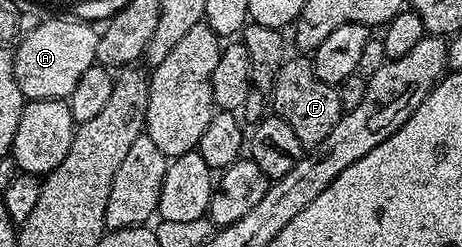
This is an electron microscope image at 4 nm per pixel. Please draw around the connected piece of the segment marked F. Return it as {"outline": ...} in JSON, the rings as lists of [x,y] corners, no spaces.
{"outline":[[[292,56],[284,61],[270,91],[270,106],[275,117],[286,120],[286,124],[294,128],[294,133],[305,148],[322,144],[322,140],[330,136],[330,128],[338,124],[342,113],[339,89],[333,83],[323,82],[307,57]]]}

